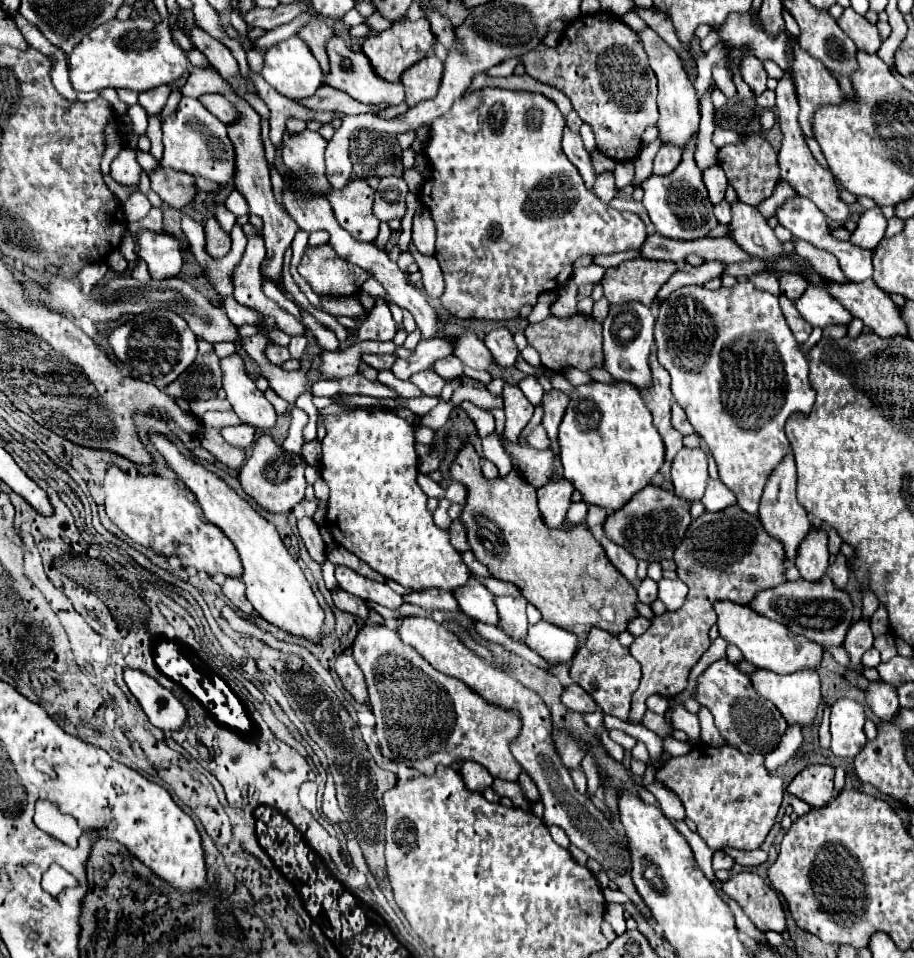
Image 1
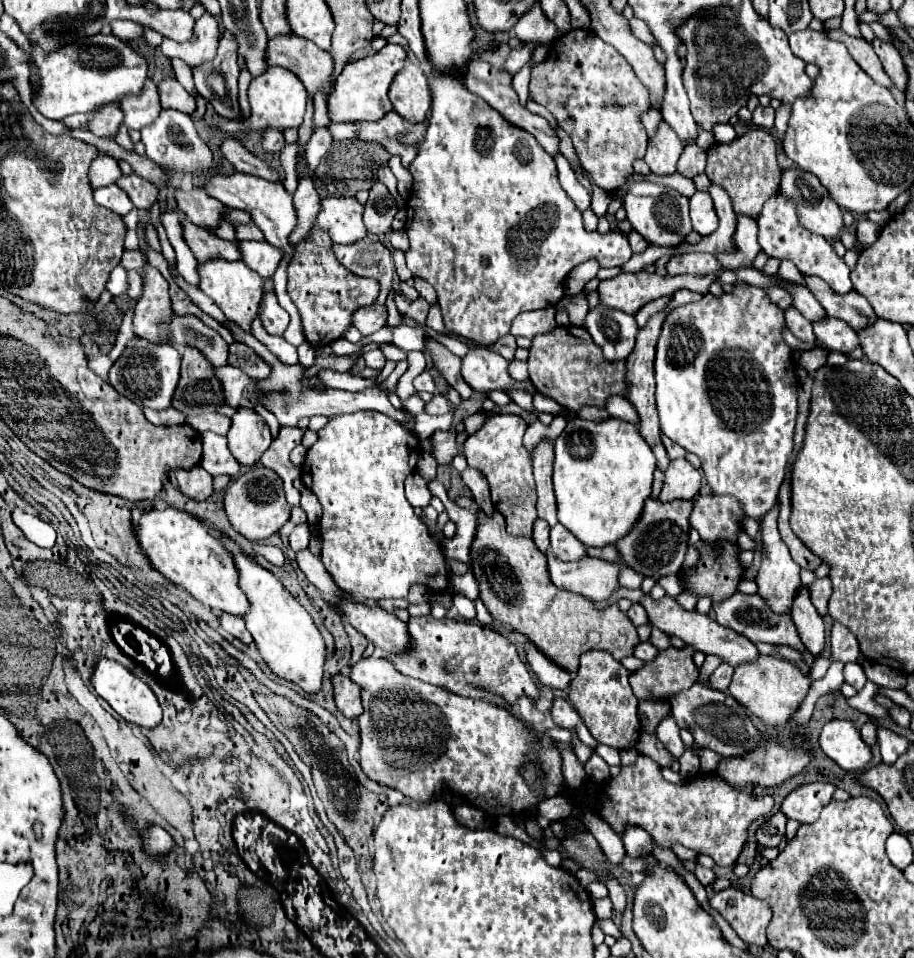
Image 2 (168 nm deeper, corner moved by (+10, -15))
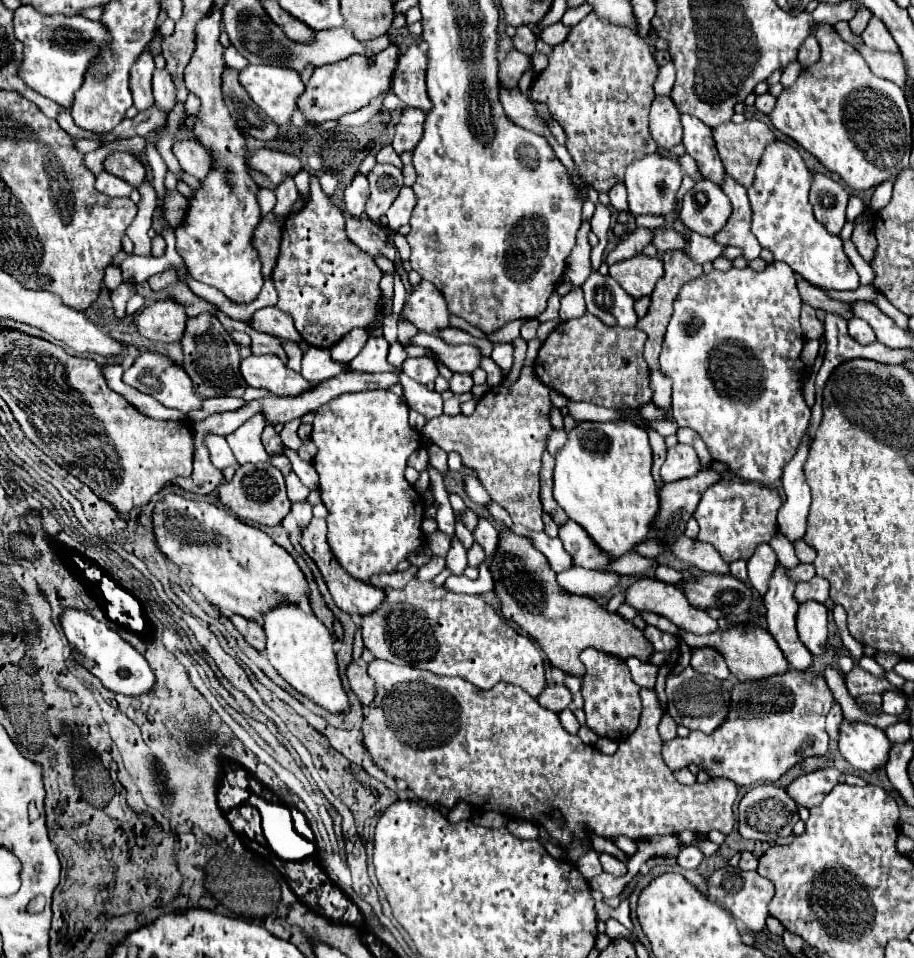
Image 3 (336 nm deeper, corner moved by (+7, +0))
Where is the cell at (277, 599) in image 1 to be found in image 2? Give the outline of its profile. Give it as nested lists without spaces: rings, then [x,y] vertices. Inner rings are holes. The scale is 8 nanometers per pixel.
[[[211,529],[213,535],[233,553],[235,565],[241,575],[241,589],[245,591],[251,609],[249,615],[245,615],[245,625],[249,633],[253,635],[253,641],[265,661],[265,665],[281,679],[291,681],[299,685],[307,695],[315,695],[321,691],[321,679],[323,679],[323,663],[325,663],[325,641],[319,633],[319,629],[313,625],[311,615],[297,603],[297,599],[281,585],[281,581],[267,569],[263,569],[259,563],[247,561],[241,553],[235,541],[221,535],[219,531]]]

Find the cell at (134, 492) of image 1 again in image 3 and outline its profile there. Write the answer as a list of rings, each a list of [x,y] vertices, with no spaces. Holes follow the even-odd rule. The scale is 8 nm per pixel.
[[[168,494],[164,496],[152,514],[154,520],[154,536],[158,542],[158,548],[180,566],[180,570],[190,578],[192,586],[196,586],[208,602],[220,608],[222,614],[240,614],[244,618],[260,622],[262,616],[272,610],[280,598],[288,596],[292,602],[302,604],[308,598],[308,584],[306,578],[302,576],[300,566],[294,562],[294,558],[278,546],[266,532],[260,528],[254,528],[222,508],[210,504],[210,502],[198,502],[198,500],[188,500],[180,494]]]

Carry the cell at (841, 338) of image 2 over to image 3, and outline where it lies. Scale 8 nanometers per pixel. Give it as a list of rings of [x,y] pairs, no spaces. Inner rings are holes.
[[[852,318],[848,320],[848,332],[850,336],[860,342],[860,344],[872,344],[876,340],[876,334],[874,330],[868,326],[868,322],[860,320],[860,318]]]

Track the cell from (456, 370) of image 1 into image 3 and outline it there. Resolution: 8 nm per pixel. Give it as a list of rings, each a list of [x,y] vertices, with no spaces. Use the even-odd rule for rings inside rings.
[[[430,356],[420,358],[406,358],[402,364],[402,372],[420,384],[430,384],[438,376],[436,362]]]

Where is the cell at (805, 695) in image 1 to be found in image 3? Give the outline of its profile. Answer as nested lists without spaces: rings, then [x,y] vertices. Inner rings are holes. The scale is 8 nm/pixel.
[[[746,624],[744,628],[734,628],[730,632],[714,632],[714,634],[706,634],[706,636],[696,636],[690,632],[680,630],[682,640],[690,646],[690,648],[702,648],[702,646],[714,646],[718,652],[722,652],[722,656],[726,658],[726,664],[730,668],[730,672],[740,680],[740,682],[752,682],[752,680],[764,680],[768,676],[774,674],[784,674],[790,670],[788,662],[784,660],[784,654],[780,650],[780,646],[776,644],[776,640],[770,636],[768,630],[756,626],[756,624]]]

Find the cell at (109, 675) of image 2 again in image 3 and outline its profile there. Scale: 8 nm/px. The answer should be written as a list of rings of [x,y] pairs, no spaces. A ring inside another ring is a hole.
[[[68,610],[62,618],[64,634],[70,642],[72,656],[78,664],[88,668],[110,692],[124,694],[124,696],[142,696],[148,694],[150,688],[156,684],[156,676],[146,662],[146,658],[134,650],[126,640],[122,640],[114,630],[110,630],[106,624],[98,622],[94,616],[80,612],[80,610]]]

